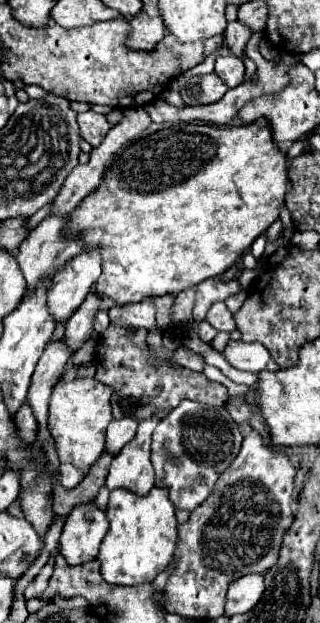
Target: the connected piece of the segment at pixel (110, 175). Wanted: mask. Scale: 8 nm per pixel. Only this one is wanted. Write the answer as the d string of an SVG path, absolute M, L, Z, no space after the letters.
M256 120L246 126L210 126L210 124L176 124L168 126L160 132L148 134L136 142L132 142L128 148L124 148L108 166L102 184L88 194L68 216L66 224L66 236L68 238L82 238L86 250L100 250L102 256L102 274L96 282L96 294L100 298L110 298L116 306L126 306L126 304L136 304L142 302L144 298L156 298L164 294L176 294L186 288L194 288L196 284L224 274L236 260L242 258L242 254L250 248L250 244L268 230L268 226L278 218L280 206L284 204L284 196L288 190L288 170L286 170L286 156L284 152L272 142L272 132L268 122Z

